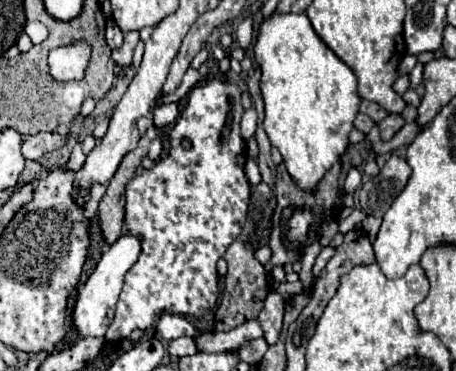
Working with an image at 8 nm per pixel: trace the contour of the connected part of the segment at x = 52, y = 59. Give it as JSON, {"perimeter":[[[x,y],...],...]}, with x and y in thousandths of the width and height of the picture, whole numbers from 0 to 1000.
{"perimeter":[[[180,105],[154,121],[123,127],[105,143],[105,197],[127,224],[145,224],[158,213],[175,218],[184,213],[197,148],[202,148],[202,132]]]}

